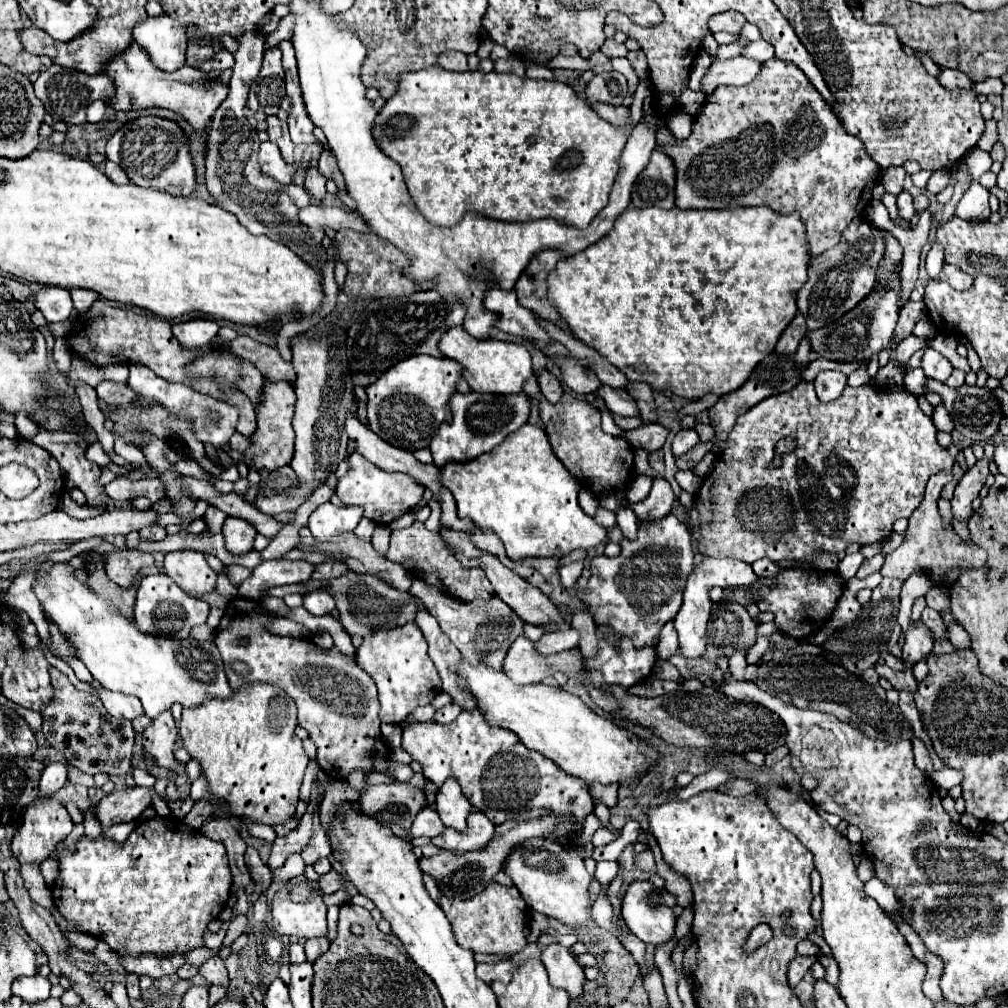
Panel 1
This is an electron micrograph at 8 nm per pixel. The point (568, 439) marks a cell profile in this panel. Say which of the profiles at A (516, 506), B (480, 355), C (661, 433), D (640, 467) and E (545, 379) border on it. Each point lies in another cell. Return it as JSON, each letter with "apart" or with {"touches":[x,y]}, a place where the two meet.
{"A":{"touches":[559,459]},"B":{"touches":[525,380]},"C":{"touches":[626,442]},"D":{"touches":[633,460]},"E":{"touches":[544,396]}}

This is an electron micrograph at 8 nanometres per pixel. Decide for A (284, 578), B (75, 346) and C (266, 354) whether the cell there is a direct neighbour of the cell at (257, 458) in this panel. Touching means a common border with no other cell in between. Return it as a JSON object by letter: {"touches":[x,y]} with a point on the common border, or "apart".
{"A":"apart","B":{"touches":[255,422]},"C":{"touches":[278,380]}}

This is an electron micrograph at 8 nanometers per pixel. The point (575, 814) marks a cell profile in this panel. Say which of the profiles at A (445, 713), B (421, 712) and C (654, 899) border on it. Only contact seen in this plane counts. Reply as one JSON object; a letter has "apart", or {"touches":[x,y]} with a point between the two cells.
{"A":{"touches":[448,722]},"B":{"touches":[418,720]},"C":"apart"}

